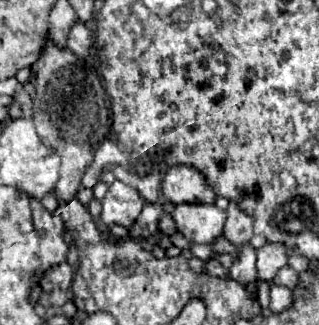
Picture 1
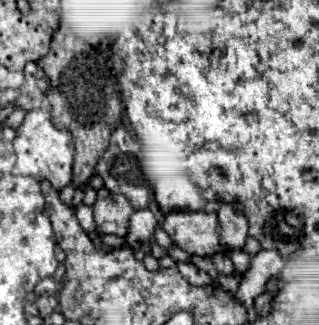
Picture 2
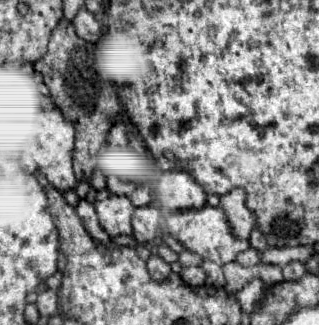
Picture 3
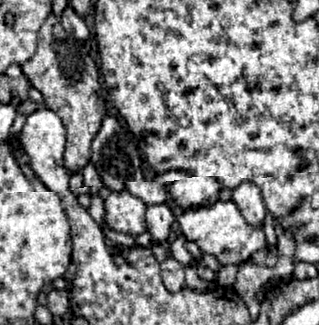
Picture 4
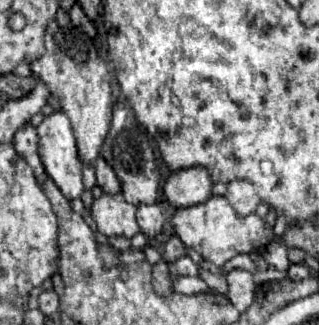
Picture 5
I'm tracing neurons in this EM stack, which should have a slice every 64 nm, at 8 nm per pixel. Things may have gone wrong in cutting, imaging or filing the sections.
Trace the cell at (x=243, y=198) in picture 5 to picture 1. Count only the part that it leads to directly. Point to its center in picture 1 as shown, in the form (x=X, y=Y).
(x=238, y=227)

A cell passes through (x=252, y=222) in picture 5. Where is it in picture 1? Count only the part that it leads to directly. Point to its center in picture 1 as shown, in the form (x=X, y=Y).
(x=200, y=223)

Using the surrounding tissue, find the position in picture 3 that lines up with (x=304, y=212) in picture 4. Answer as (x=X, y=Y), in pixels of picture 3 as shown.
(x=293, y=213)

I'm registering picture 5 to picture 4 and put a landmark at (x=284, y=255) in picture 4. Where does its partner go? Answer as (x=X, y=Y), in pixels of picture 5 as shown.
(x=273, y=256)

